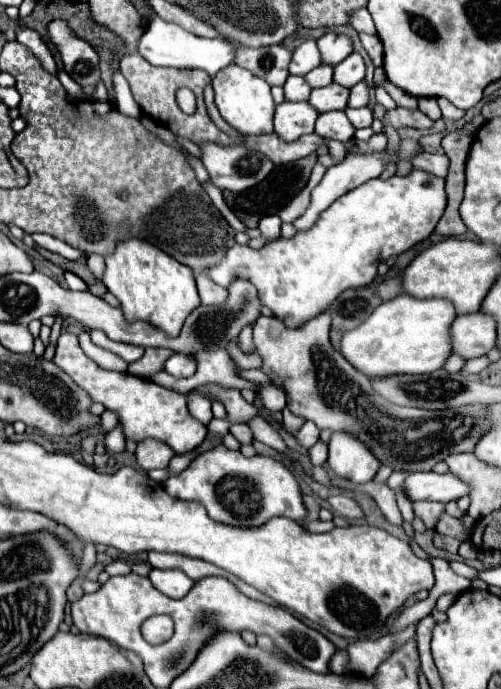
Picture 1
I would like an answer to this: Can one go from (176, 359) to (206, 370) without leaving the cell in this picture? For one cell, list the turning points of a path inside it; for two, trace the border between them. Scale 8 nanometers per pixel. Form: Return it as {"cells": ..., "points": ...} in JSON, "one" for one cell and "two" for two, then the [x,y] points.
{"cells":"two","points":[[163,371],[168,372],[170,375],[173,375],[174,377],[177,377],[179,379],[192,377],[197,371],[196,360]]}

